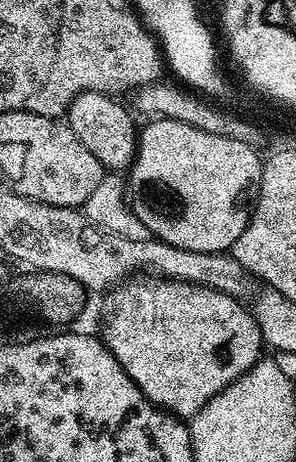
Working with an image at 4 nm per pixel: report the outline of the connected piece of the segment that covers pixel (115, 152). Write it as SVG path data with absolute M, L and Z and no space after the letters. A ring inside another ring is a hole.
M83 92L70 105L65 119L77 139L81 140L104 170L121 173L128 170L138 149L139 129L132 115L110 94Z

